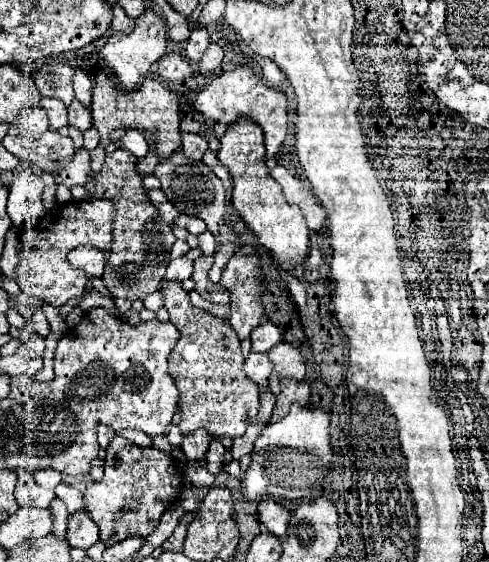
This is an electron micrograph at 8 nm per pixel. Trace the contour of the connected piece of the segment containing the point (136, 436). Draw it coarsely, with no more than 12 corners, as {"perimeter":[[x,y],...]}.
{"perimeter":[[123,429],[119,435],[138,446],[152,446],[142,431]]}

